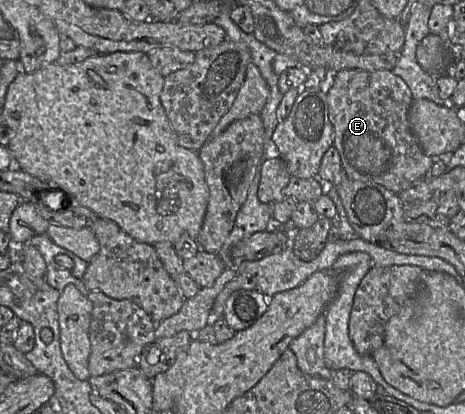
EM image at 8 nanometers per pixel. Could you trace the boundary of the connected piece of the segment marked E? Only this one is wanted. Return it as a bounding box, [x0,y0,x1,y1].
[326,69,433,195]

